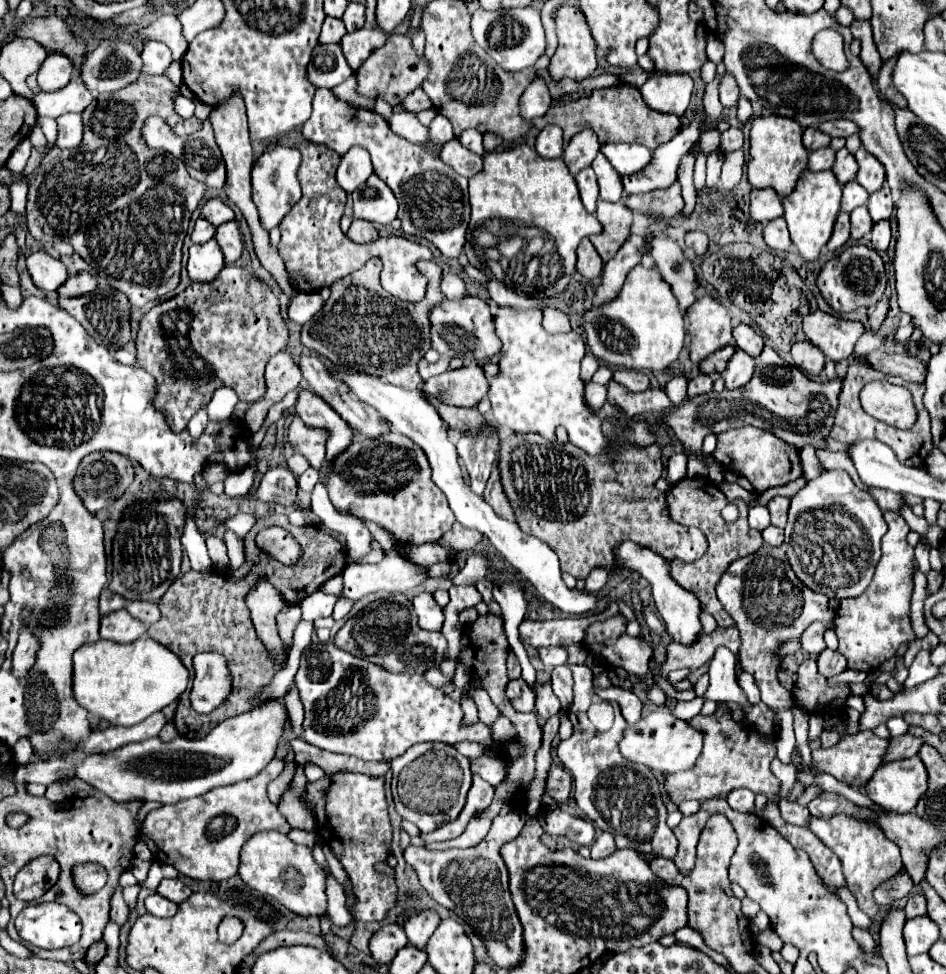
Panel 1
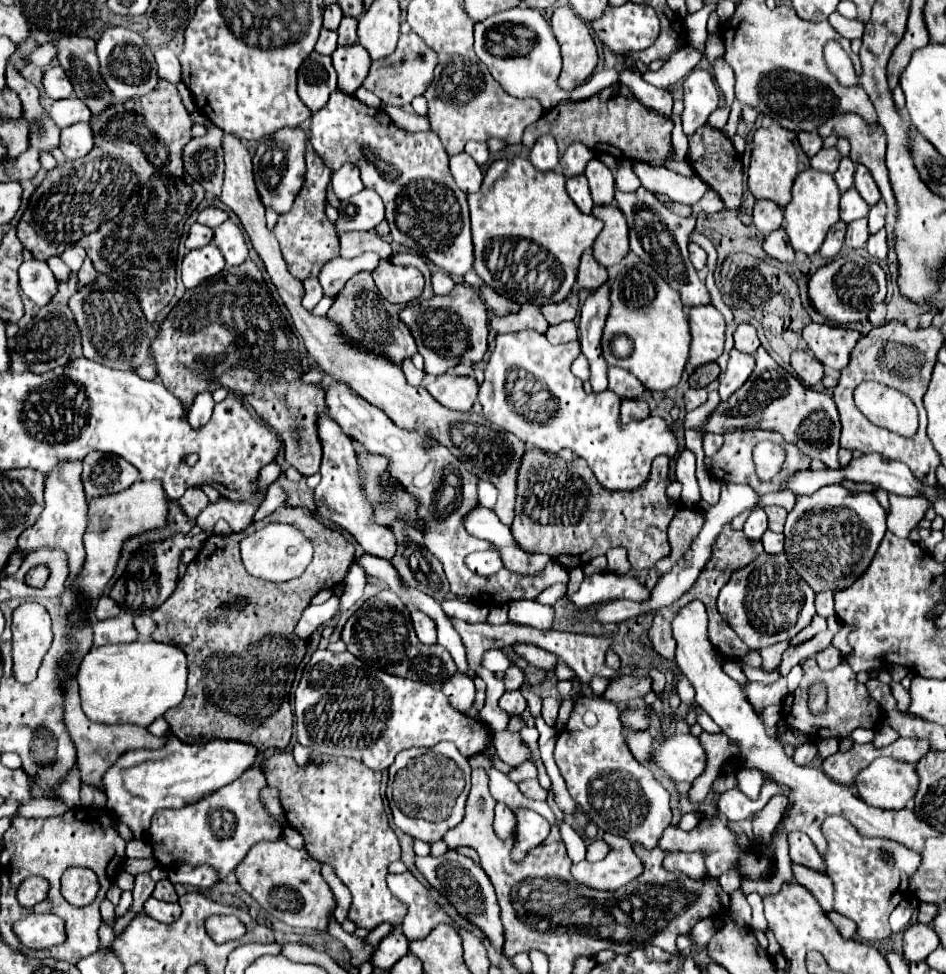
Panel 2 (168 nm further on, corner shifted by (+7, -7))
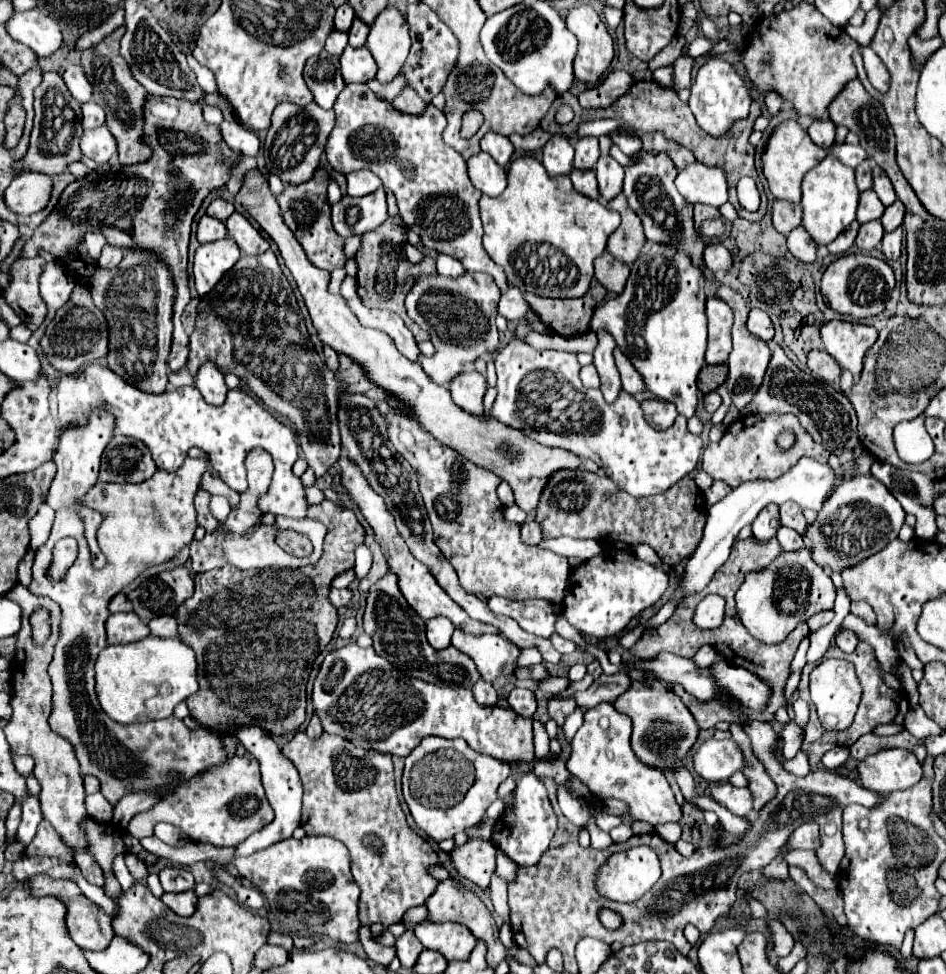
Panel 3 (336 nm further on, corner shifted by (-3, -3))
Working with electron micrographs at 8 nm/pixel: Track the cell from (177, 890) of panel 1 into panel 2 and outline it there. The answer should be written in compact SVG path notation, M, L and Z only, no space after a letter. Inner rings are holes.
M161 879L157 885L155 885L155 891L153 891L153 897L159 899L159 901L177 901L177 893L175 893L175 887L169 879Z

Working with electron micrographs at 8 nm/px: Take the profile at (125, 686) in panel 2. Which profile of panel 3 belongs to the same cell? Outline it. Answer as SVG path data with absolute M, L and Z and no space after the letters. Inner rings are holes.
M115 613L107 619L109 647L105 647L95 661L95 691L101 709L117 723L165 719L173 713L177 703L199 689L195 651L187 643L181 643L181 639L147 635L149 627L135 613Z

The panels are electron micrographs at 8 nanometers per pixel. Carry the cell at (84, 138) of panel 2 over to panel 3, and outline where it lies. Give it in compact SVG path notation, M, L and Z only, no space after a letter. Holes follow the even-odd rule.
M105 125L87 129L79 145L81 145L81 153L97 163L107 163L117 151L117 143Z

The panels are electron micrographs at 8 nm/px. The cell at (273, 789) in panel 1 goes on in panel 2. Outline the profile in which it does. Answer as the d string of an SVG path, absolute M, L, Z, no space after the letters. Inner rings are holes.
M277 751L261 763L261 769L267 783L281 791L285 817L303 835L305 849L317 861L331 865L335 875L349 887L353 895L349 919L357 927L369 929L385 921L399 927L407 907L389 891L387 873L389 865L401 859L401 845L387 821L379 793L381 773L345 757L319 755L319 759L319 765L309 761L305 767L299 767L291 753ZM297 793L303 793L299 801Z

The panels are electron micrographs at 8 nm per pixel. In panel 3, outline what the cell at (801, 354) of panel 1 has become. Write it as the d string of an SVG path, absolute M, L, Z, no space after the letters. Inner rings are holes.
M813 349L807 355L807 367L817 379L823 381L835 381L841 375L841 367L837 365L837 361L827 351L819 351L819 349Z

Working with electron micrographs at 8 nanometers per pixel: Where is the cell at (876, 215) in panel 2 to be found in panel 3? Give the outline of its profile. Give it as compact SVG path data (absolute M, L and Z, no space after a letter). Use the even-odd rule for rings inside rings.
M897 199L893 205L889 205L889 207L885 209L885 213L883 213L883 217L881 217L881 223L883 223L885 231L889 233L889 231L897 229L897 227L903 223L903 215L905 215L905 207L903 207L903 203Z

